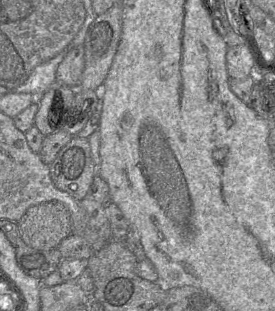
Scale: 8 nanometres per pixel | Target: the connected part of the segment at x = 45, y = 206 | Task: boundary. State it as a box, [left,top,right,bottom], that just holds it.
[17,201,72,249]

